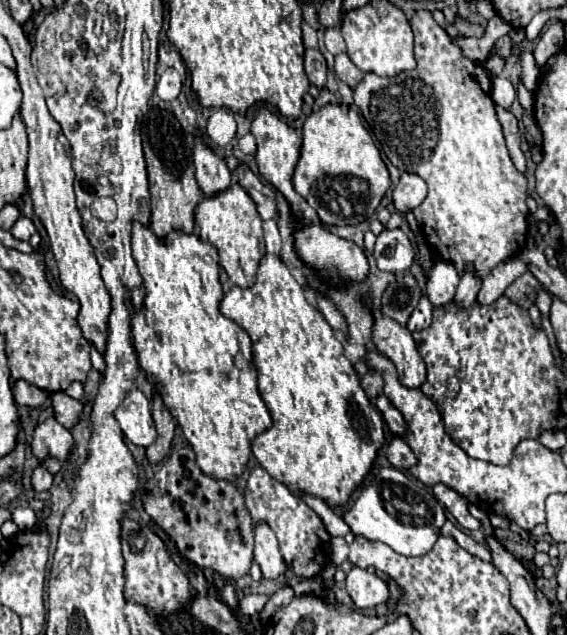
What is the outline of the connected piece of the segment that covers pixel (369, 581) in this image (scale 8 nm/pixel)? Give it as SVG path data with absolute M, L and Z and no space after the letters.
M359 566L347 572L347 592L359 608L373 608L389 598L387 584L377 576Z

